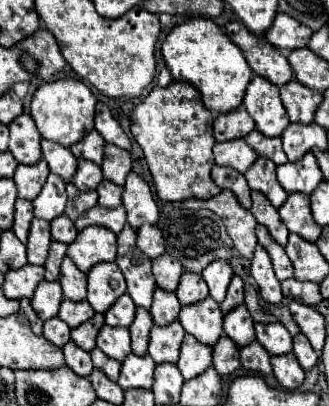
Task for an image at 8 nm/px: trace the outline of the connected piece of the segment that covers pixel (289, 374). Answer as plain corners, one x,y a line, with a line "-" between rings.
293,351
285,353
285,355
273,355
271,365
273,365
273,373
275,373
277,381
285,389
297,389
305,379
305,371
301,369

